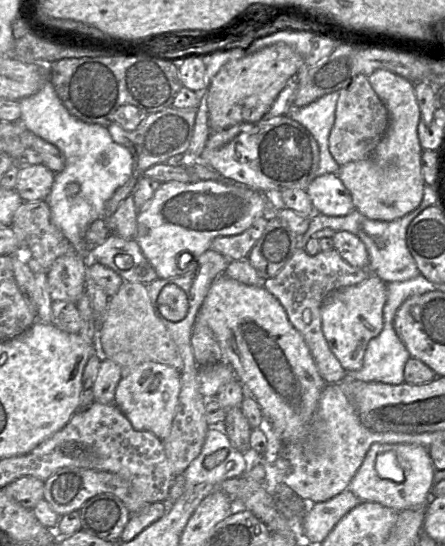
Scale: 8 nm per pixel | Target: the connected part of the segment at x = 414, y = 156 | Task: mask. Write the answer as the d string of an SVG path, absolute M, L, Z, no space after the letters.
M386 69L374 71L368 79L388 110L388 129L366 159L340 165L337 174L351 193L356 210L371 220L393 221L415 210L423 199L423 148L417 130L421 111L415 94L415 84L408 79Z

